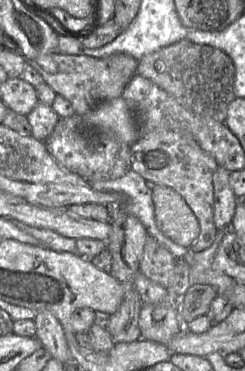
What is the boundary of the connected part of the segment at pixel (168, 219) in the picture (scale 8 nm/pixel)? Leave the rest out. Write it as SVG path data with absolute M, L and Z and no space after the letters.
M156 185L152 201L159 230L175 244L190 249L198 240L200 225L184 198L170 187Z

